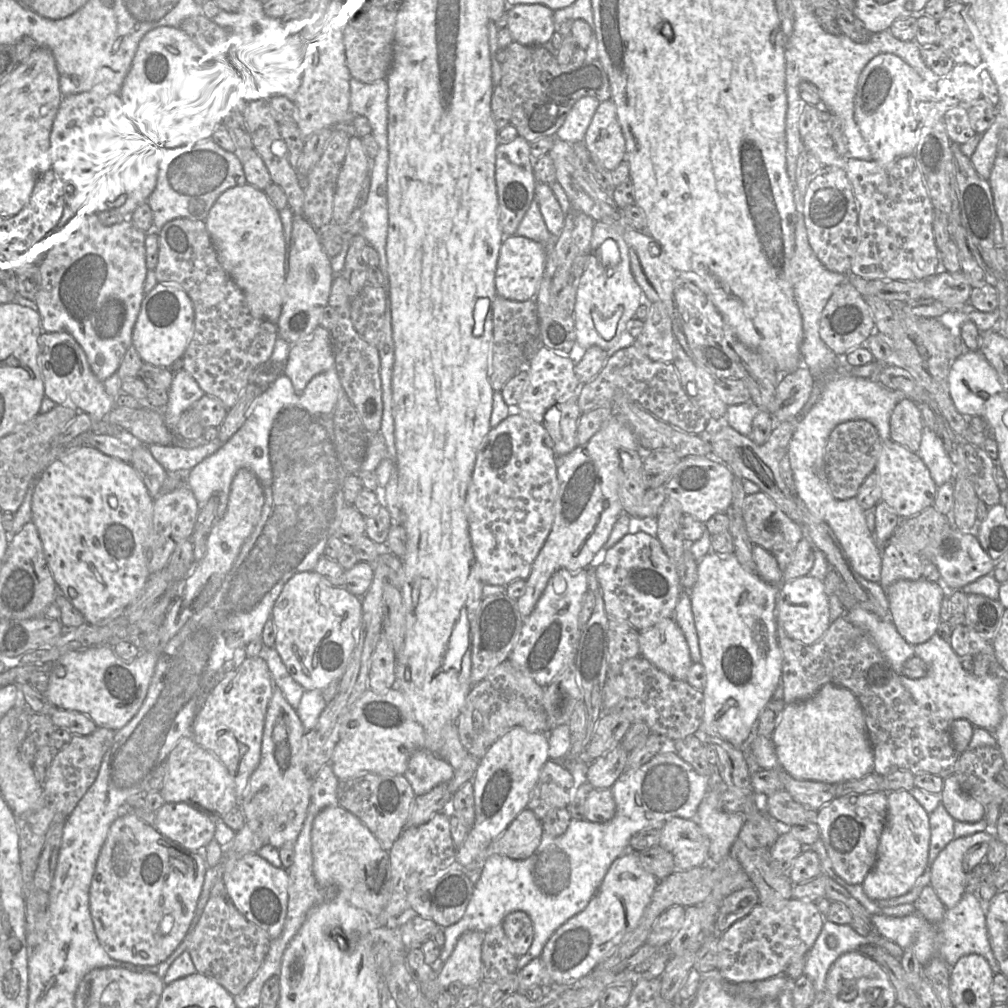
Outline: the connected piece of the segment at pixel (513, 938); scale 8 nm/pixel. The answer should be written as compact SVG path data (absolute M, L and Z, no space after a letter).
M514 911L503 919L502 927L512 946L512 953L517 957L526 954L534 938L529 915L524 911Z

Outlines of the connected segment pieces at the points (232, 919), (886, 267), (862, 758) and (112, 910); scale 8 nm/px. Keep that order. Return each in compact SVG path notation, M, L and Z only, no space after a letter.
M218 877L187 947L197 973L219 983L232 996L240 994L255 977L269 951L271 938L248 921L233 905L223 877Z
M913 155L880 165L874 160L846 158L845 173L851 184L858 213L859 240L849 274L866 280L923 280L940 270L940 257L933 234L934 208Z
M832 683L806 700L785 704L771 739L781 768L797 780L842 783L874 771L862 706L850 690Z
M133 815L119 816L109 827L89 888L89 911L96 937L114 960L158 966L183 941L195 915L207 871L201 852L189 851Z

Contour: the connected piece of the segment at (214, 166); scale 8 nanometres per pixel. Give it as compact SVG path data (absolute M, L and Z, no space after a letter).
M212 137L205 138L198 141L191 141L189 143L183 144L181 146L178 146L176 148L160 148L158 149L158 174L157 174L157 180L155 187L152 191L152 193L149 195L148 203L149 206L153 212L153 221L152 224L154 224L153 229L154 232L158 235L161 228L164 226L164 224L169 221L170 219L174 219L177 217L195 217L195 218L203 218L203 215L212 200L212 198L224 187L227 185L230 185L231 183L234 183L235 181L232 180L232 178L237 174L237 177L239 179L245 179L244 172L241 166L241 162L239 159L239 153L236 151L236 144L234 148L227 148L224 146L219 145L216 143Z

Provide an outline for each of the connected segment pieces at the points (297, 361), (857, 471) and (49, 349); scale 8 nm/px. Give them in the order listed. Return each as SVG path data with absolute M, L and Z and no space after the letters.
M317 327L305 339L290 345L285 375L302 393L312 378L334 366L330 330Z
M850 420L837 425L829 435L824 454L827 482L838 500L856 496L865 478L875 469L882 440L876 428L866 420Z
M45 332L38 338L38 362L41 370L44 393L55 404L62 404L86 412L92 423L99 423L115 407L114 399L107 394L104 385L92 372L86 354L80 344L67 332Z

